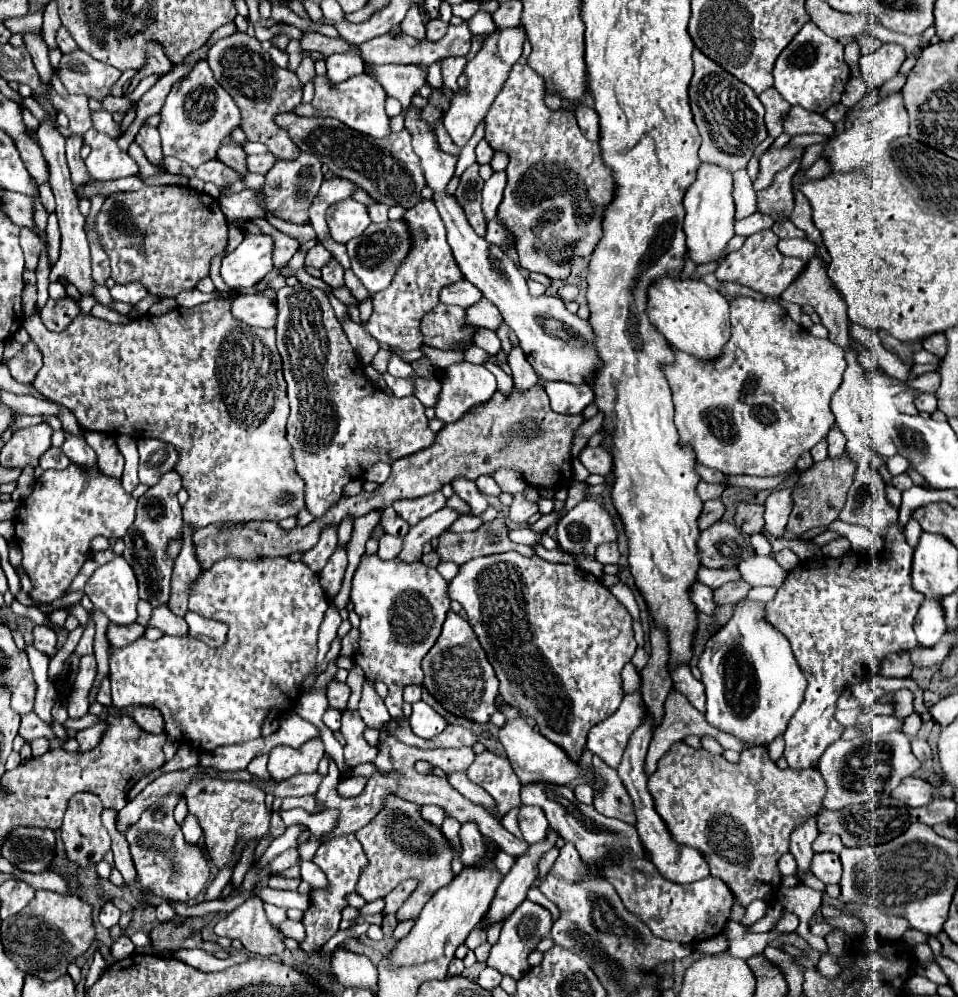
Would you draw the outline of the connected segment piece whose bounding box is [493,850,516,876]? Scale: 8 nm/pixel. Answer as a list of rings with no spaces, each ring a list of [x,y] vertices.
[[[499,850],[493,857],[493,863],[500,871],[501,875],[506,875],[506,869],[511,869],[516,858],[506,854],[504,851]]]

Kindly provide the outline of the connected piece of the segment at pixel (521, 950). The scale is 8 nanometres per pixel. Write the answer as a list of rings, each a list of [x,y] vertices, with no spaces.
[[[525,899],[503,923],[499,941],[491,947],[491,953],[487,957],[487,965],[497,969],[501,975],[509,975],[515,981],[519,981],[525,971],[529,971],[529,963],[527,963],[527,955],[531,951],[535,951],[537,943],[541,939],[545,939],[551,933],[551,915],[549,911],[543,911],[543,907],[539,907],[537,903],[531,903],[529,899]]]

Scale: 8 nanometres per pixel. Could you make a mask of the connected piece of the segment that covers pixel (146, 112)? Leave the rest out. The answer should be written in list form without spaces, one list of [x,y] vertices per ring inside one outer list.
[[[195,63],[175,67],[171,73],[167,73],[165,77],[161,77],[161,79],[137,101],[137,113],[135,113],[133,123],[129,125],[127,133],[117,139],[117,145],[119,145],[121,149],[127,149],[127,147],[131,145],[131,141],[135,139],[135,135],[137,135],[137,131],[141,129],[141,125],[145,123],[145,119],[149,119],[151,115],[157,115],[157,113],[161,111],[161,107],[163,107],[163,103],[165,103],[165,97],[167,97],[167,93],[171,91],[173,83],[177,83],[177,79],[185,77],[185,73],[189,73],[189,71],[193,69],[193,65],[195,65]]]

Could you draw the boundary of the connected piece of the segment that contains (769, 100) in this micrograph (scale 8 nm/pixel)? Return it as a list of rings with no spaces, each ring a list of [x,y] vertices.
[[[773,87],[769,91],[763,91],[759,95],[759,101],[765,105],[765,125],[771,137],[777,137],[783,133],[783,119],[789,113],[789,103],[785,103],[785,99],[781,99],[781,95],[777,95],[777,91],[773,91]]]

